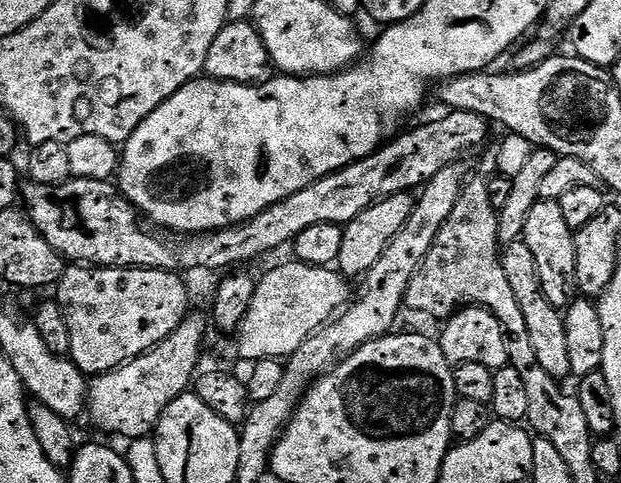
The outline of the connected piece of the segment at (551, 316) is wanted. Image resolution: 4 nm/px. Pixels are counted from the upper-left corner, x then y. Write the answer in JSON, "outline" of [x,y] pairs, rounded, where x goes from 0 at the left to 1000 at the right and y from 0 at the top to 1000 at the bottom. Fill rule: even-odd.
{"outline":[[[844,499],[818,505],[805,530],[810,565],[816,565],[816,582],[823,582],[823,598],[836,621],[836,640],[842,640],[842,656],[849,665],[849,689],[855,698],[855,723],[862,723],[862,739],[884,778],[899,789],[910,789],[923,776],[919,739],[913,731],[913,681],[910,654],[899,638],[881,623],[868,582],[868,557],[862,557],[862,532],[855,516],[849,516]]]}

